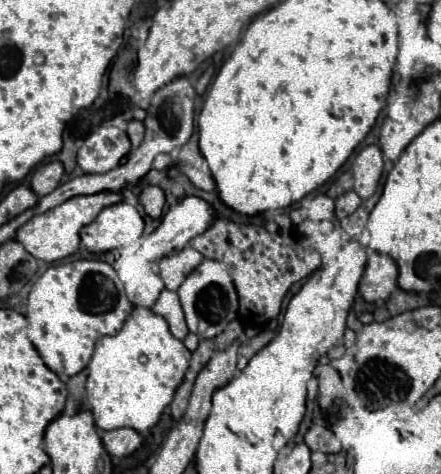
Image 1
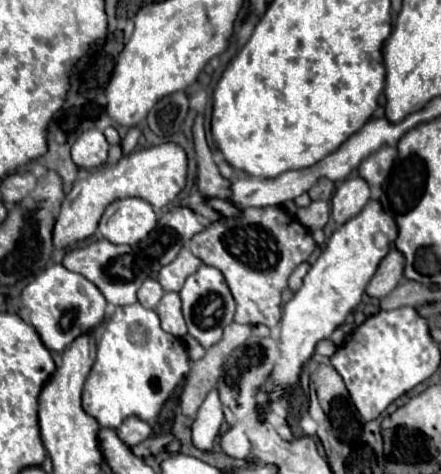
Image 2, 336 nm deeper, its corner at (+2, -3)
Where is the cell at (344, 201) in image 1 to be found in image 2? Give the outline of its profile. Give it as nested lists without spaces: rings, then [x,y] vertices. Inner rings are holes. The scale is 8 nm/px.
[[[313,201],[309,207],[301,207],[297,211],[297,217],[301,219],[301,223],[309,229],[309,231],[315,231],[315,229],[323,229],[331,217],[331,211],[329,211],[329,203],[327,201]]]

